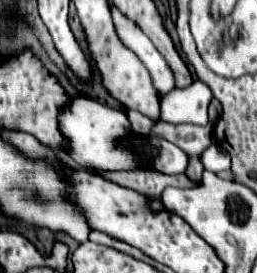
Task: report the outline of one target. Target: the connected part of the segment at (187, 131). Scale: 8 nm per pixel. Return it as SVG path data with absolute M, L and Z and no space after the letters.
M212 100L210 104L210 122L206 126L194 126L194 124L170 124L164 120L156 120L150 134L152 136L160 136L176 146L180 146L182 150L188 152L190 156L190 168L186 170L186 176L194 182L202 180L202 164L198 162L200 152L210 146L214 142L214 124L216 118L220 116L222 106L218 100Z

